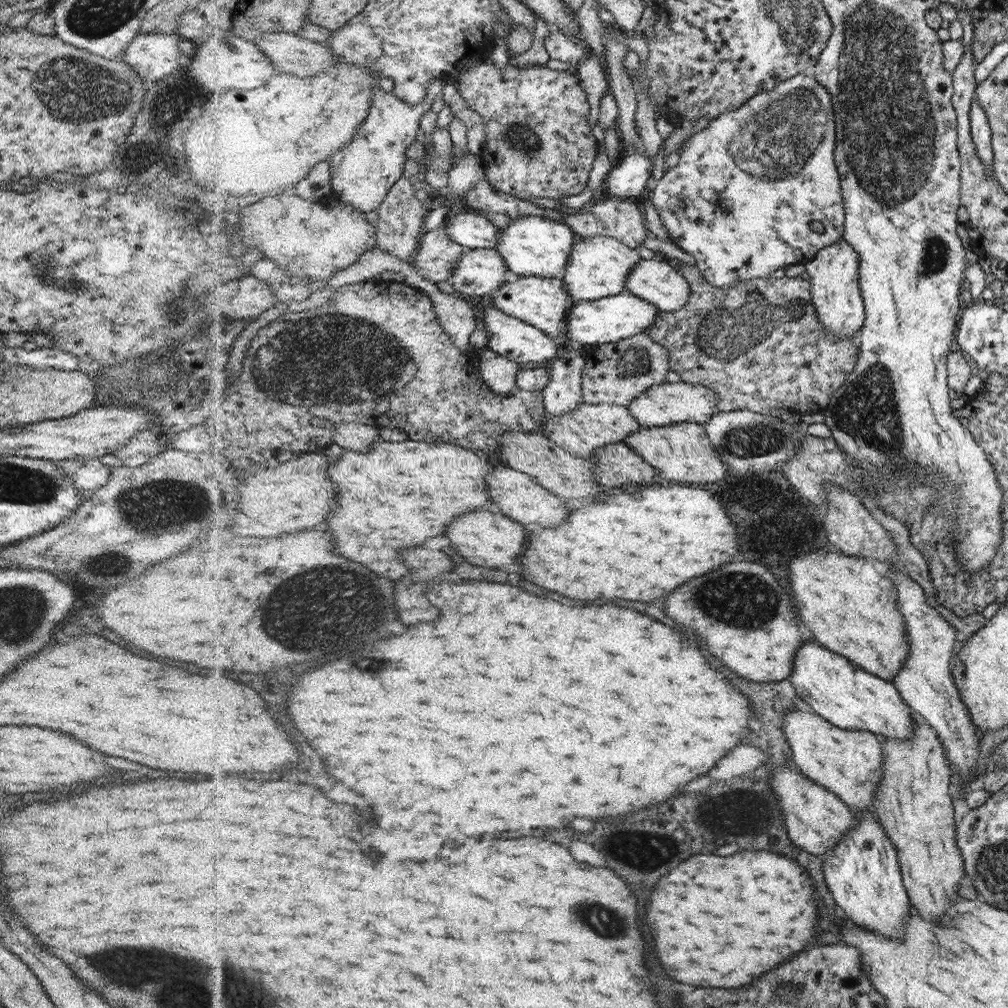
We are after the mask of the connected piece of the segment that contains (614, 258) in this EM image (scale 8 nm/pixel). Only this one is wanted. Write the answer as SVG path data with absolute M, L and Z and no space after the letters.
M596 235L574 239L572 256L568 259L567 270L562 275L564 288L574 301L587 301L628 292L628 273L640 261L635 249L631 249L616 237Z

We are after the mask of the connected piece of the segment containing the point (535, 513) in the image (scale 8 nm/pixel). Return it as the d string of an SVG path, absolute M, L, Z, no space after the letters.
M494 466L485 478L488 498L504 512L508 518L520 524L540 524L540 526L556 526L568 514L567 499L550 493L540 486L530 475L512 470L504 466Z

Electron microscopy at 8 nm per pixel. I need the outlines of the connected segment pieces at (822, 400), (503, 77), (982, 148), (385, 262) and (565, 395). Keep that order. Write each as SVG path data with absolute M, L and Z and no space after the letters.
M673 262L678 271L687 280L691 286L690 297L688 297L688 303L686 306L678 311L659 311L656 315L656 323L647 330L647 335L654 339L654 342L658 342L668 350L670 356L670 369L674 370L681 376L681 380L687 383L698 382L698 385L715 390L718 401L716 401L716 408L719 412L730 412L732 410L750 410L750 412L756 412L756 414L768 414L768 416L780 417L780 409L796 412L798 414L816 413L820 412L827 404L830 396L834 394L840 388L842 383L846 382L846 377L854 370L854 365L858 360L858 337L852 336L852 338L846 338L846 340L837 340L834 336L820 324L818 314L816 314L815 305L812 304L812 286L808 280L798 277L783 277L775 278L770 277L758 277L755 279L740 279L739 284L731 286L730 289L717 287L710 284L707 278L703 276L699 268L696 265L690 265L684 262Z
M488 53L476 61L476 65L462 71L460 79L452 84L470 108L482 116L486 139L480 155L486 170L485 179L496 190L521 199L534 196L562 200L586 189L588 174L596 158L596 138L588 126L590 106L574 71L548 70L546 66L538 70L535 66L518 69L509 63L498 67Z
M973 100L971 106L971 138L975 143L976 152L980 160L982 160L982 164L986 166L986 169L984 169L986 176L993 174L993 148L990 124L988 124L988 116L984 114L984 110L978 104L978 100Z
M380 244L366 251L356 264L341 271L337 277L331 279L331 282L338 289L379 278L384 272L403 273L410 285L420 287L430 294L437 293L436 285L424 278L413 263L400 259L400 256L390 253Z
M575 347L552 364L550 381L542 390L543 404L548 415L562 415L580 406L582 400L581 374L588 363L586 348Z

